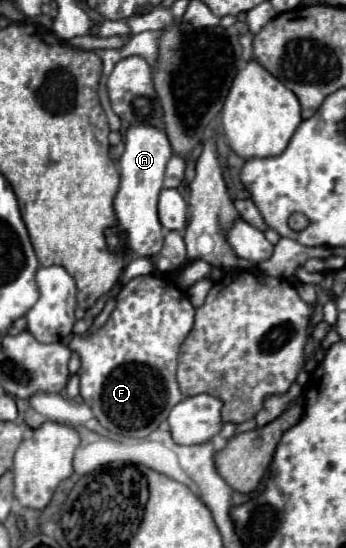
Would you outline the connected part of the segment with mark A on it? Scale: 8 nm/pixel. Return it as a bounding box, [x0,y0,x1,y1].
[106,125,172,257]

